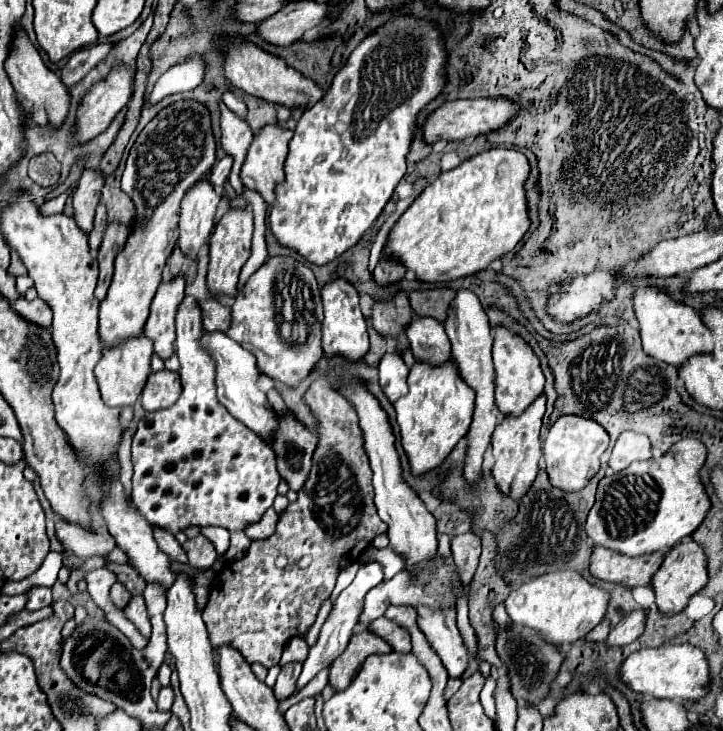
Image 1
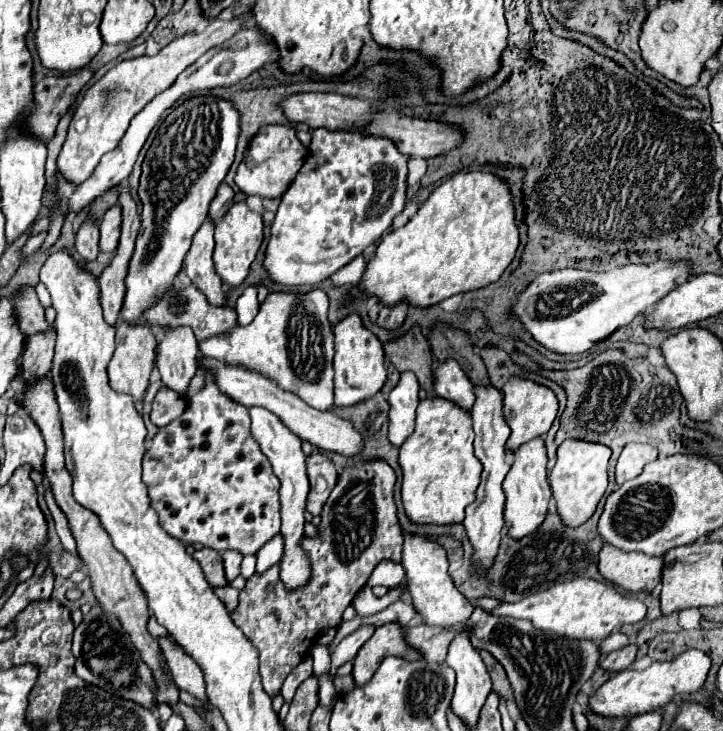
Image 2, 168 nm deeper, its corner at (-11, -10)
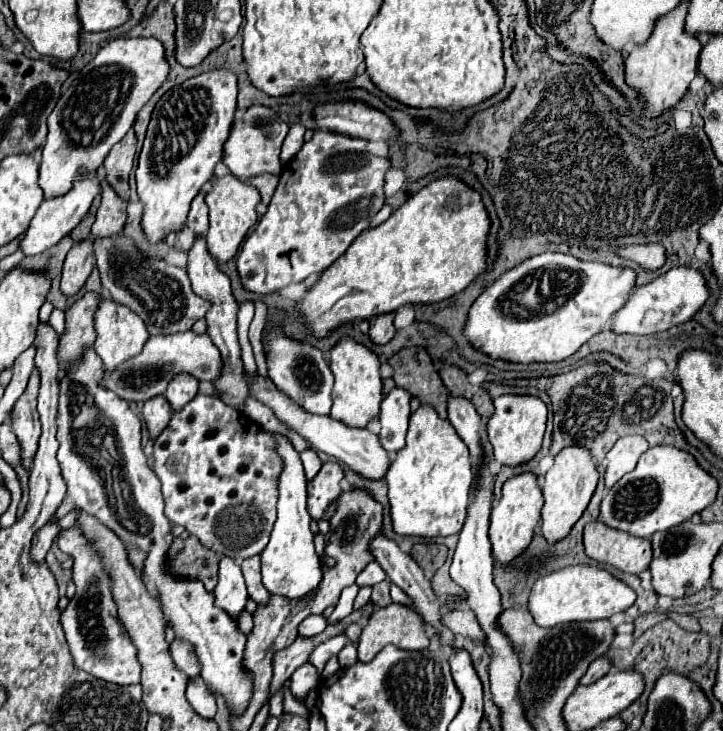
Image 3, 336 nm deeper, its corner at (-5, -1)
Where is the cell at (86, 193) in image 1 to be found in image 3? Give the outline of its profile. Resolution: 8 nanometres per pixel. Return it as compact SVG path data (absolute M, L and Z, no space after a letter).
M80 240L76 242L66 260L64 260L64 270L62 270L62 284L60 290L66 296L76 294L82 284L86 282L86 278L90 276L94 268L94 248L92 248L92 240Z

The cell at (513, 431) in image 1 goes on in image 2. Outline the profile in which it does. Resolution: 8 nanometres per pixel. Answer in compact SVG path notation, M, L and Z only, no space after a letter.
M542 437L532 439L530 443L524 443L514 453L514 465L502 483L502 489L506 495L506 511L504 511L506 533L512 539L530 535L546 519L548 501L552 497L552 491L548 485L548 475L546 475L546 461L548 461L548 457L546 457L546 447L544 447Z

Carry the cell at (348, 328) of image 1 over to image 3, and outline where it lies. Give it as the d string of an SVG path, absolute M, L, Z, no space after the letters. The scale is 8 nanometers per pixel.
M346 336L330 350L330 370L336 378L332 388L332 418L344 422L352 428L364 428L380 410L380 402L384 398L382 394L382 378L380 378L380 360L378 356L356 342L354 338Z

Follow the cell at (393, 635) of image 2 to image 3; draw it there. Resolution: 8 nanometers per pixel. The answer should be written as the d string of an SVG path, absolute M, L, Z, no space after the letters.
M390 604L386 608L378 608L362 628L360 640L358 640L358 660L370 662L384 646L394 644L400 650L424 650L428 648L428 632L424 626L424 620L418 612L414 612L408 606L402 604Z

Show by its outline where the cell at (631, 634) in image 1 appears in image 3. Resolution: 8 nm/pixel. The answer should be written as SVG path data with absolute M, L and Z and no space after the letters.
M602 656L602 658L594 660L594 662L588 666L588 672L582 676L580 684L592 684L592 682L596 682L596 680L602 678L610 668L612 668L612 662L610 662L608 656Z

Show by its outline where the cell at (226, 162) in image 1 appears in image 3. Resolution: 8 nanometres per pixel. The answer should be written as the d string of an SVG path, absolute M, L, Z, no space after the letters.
M200 192L194 202L192 202L192 208L190 208L190 214L188 214L188 220L186 220L186 226L190 230L194 230L194 234L206 234L208 230L208 206L204 202L204 192Z

